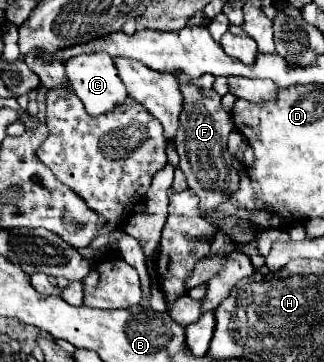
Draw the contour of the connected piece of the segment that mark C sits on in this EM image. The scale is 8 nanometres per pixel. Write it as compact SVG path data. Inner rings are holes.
M91 53L91 55L77 55L71 57L65 63L65 69L69 73L69 83L71 89L75 91L75 95L83 101L85 111L93 117L97 115L105 115L109 111L113 111L117 105L123 105L127 99L127 91L125 85L117 73L117 67L113 63L113 59L107 53Z

